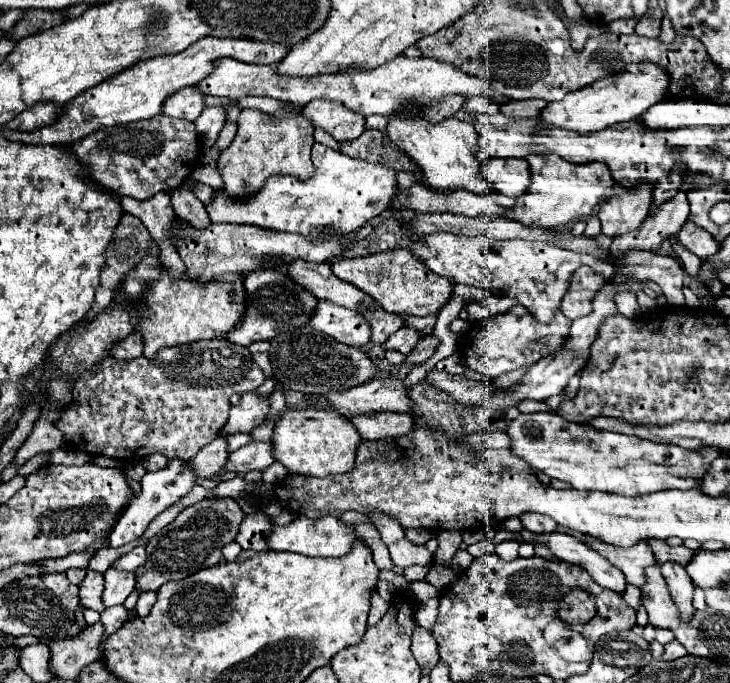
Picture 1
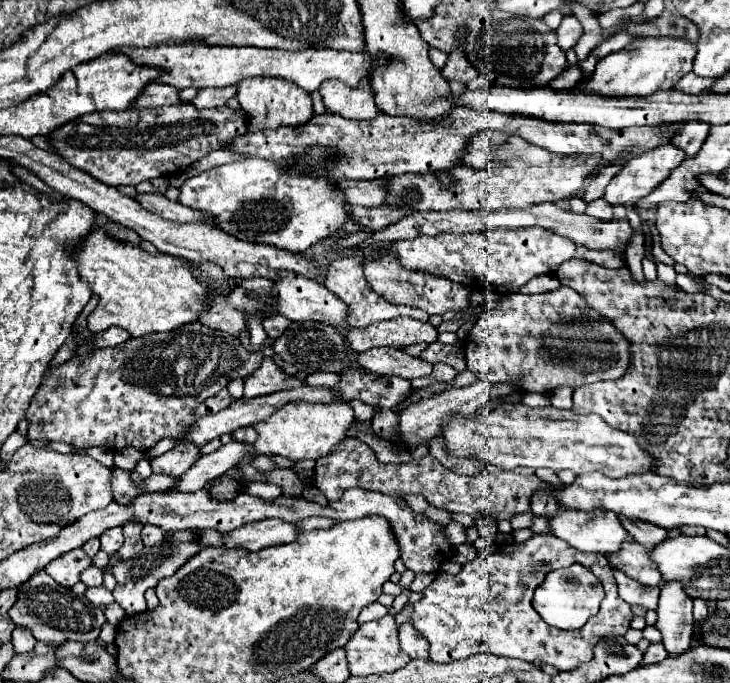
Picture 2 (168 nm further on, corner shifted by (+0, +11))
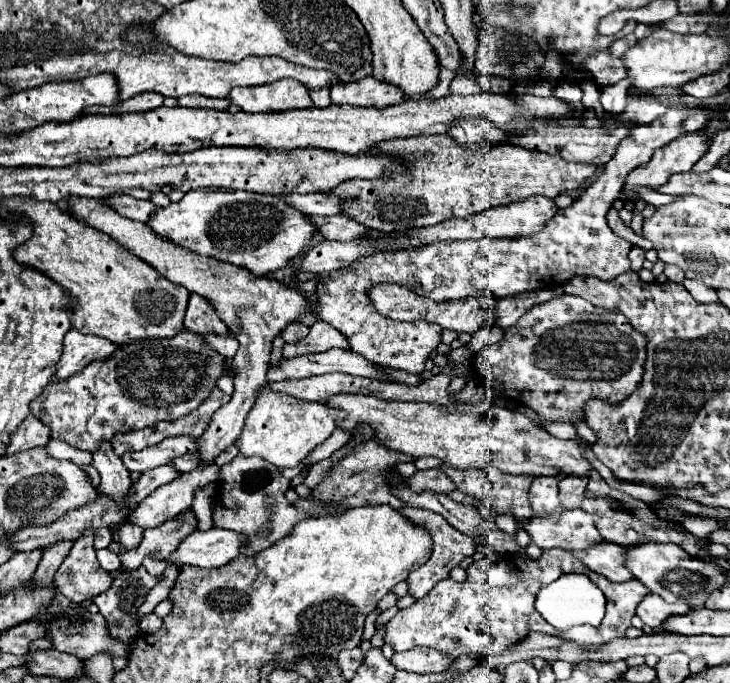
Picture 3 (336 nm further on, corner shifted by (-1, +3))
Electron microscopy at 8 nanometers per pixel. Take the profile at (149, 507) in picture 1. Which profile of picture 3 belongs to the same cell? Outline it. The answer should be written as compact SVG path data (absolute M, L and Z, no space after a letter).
M99 549L97 559L99 559L99 563L105 571L117 571L121 567L121 561L119 561L117 553L113 553L111 549Z

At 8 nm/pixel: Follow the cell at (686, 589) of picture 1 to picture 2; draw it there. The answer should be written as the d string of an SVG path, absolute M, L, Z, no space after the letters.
M678 581L666 583L660 589L656 607L656 629L662 633L662 645L668 657L680 657L692 645L692 599L684 593Z

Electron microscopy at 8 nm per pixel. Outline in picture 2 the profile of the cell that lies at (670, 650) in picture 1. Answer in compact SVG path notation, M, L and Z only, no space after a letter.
M654 643L654 645L650 645L650 647L646 649L646 653L644 653L644 661L642 661L642 665L646 665L646 663L658 663L658 661L666 659L668 653L666 653L666 649L662 649L662 647L664 647L662 643Z

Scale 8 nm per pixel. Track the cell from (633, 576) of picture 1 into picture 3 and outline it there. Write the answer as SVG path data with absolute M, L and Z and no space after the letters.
M565 509L553 515L533 515L529 525L525 525L523 529L543 551L553 547L585 551L593 545L603 543L593 515L583 509Z

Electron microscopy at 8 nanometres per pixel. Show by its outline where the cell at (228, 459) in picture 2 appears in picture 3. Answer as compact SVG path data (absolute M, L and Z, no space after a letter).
M213 461L189 473L181 473L177 479L159 487L145 501L141 501L141 505L135 507L133 517L129 517L131 523L143 529L149 529L149 527L157 527L173 519L175 515L187 511L189 505L193 503L197 489L203 489L205 485L221 479L219 471L221 467Z

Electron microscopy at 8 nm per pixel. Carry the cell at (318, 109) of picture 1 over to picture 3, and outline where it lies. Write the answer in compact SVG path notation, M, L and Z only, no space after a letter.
M363 77L353 83L341 83L331 87L331 101L335 105L353 105L353 107L375 107L385 109L403 101L401 91L383 81L373 81L373 77Z

